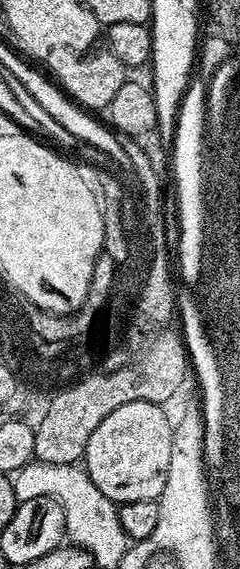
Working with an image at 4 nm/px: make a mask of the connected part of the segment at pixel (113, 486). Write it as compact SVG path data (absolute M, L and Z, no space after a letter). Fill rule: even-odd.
M130 402L110 412L106 419L98 425L90 435L92 445L86 444L82 458L83 468L88 478L114 503L137 501L146 499L154 501L162 495L164 483L166 483L166 471L170 471L170 447L172 446L173 422L168 422L168 417L163 413L164 409L154 402Z

